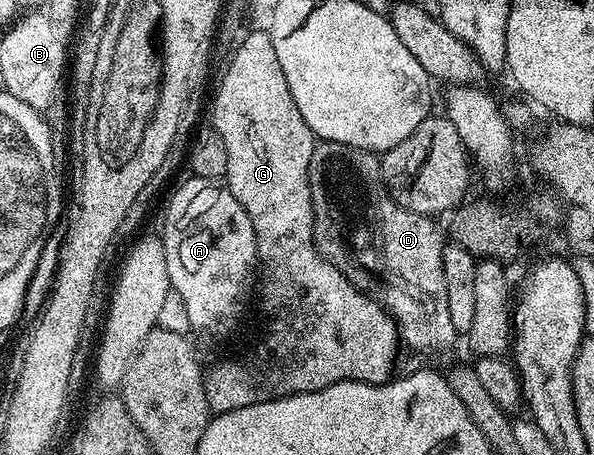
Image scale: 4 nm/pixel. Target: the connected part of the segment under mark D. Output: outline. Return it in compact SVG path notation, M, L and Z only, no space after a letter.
M336 141L315 142L308 177L314 206L314 248L328 262L340 268L357 291L370 296L393 317L405 346L407 343L412 350L423 351L426 355L448 350L454 343L456 332L452 316L448 314L443 228L441 231L431 216L412 213L394 202L382 180L379 156L373 151L340 145Z

